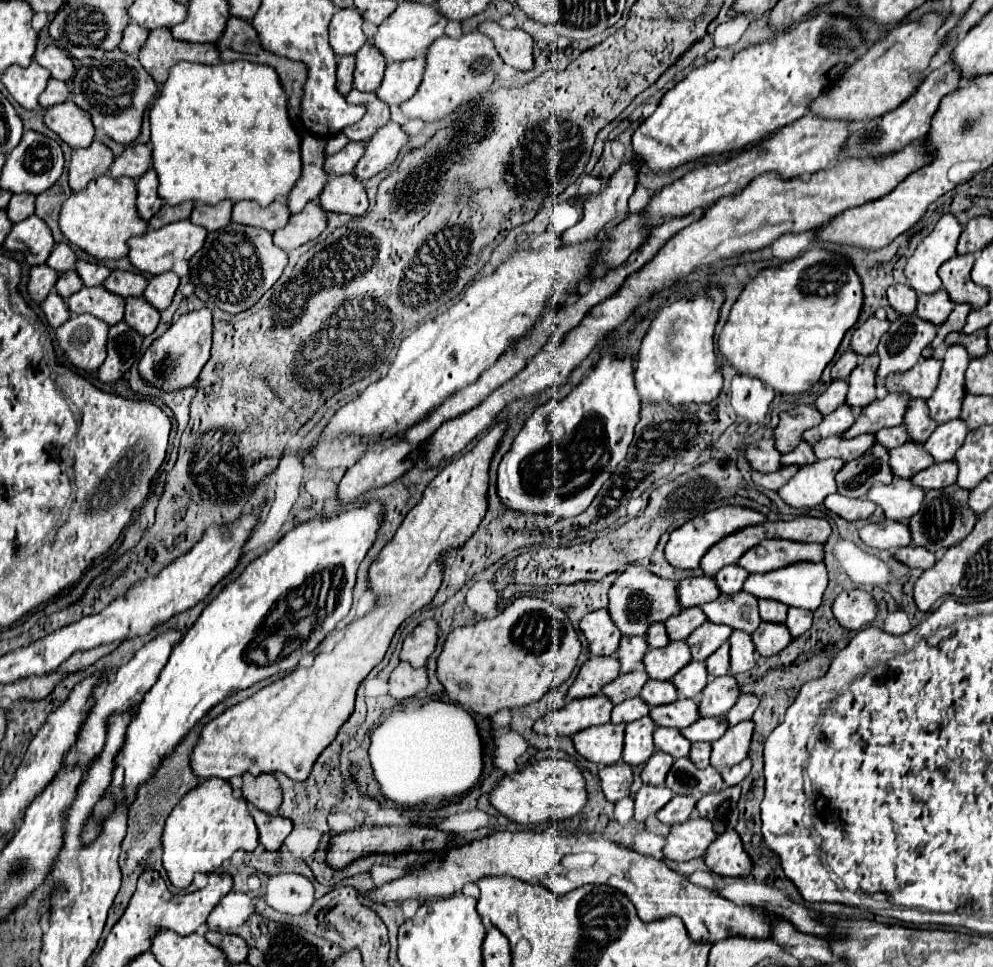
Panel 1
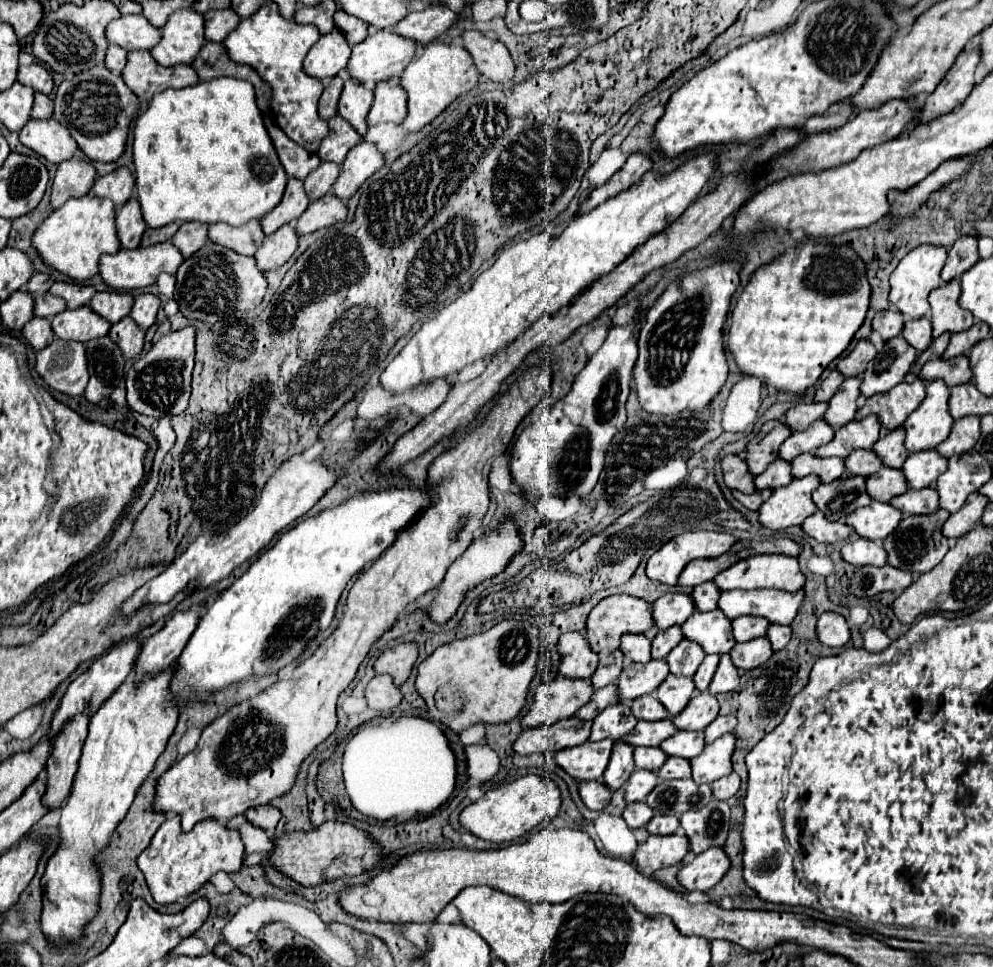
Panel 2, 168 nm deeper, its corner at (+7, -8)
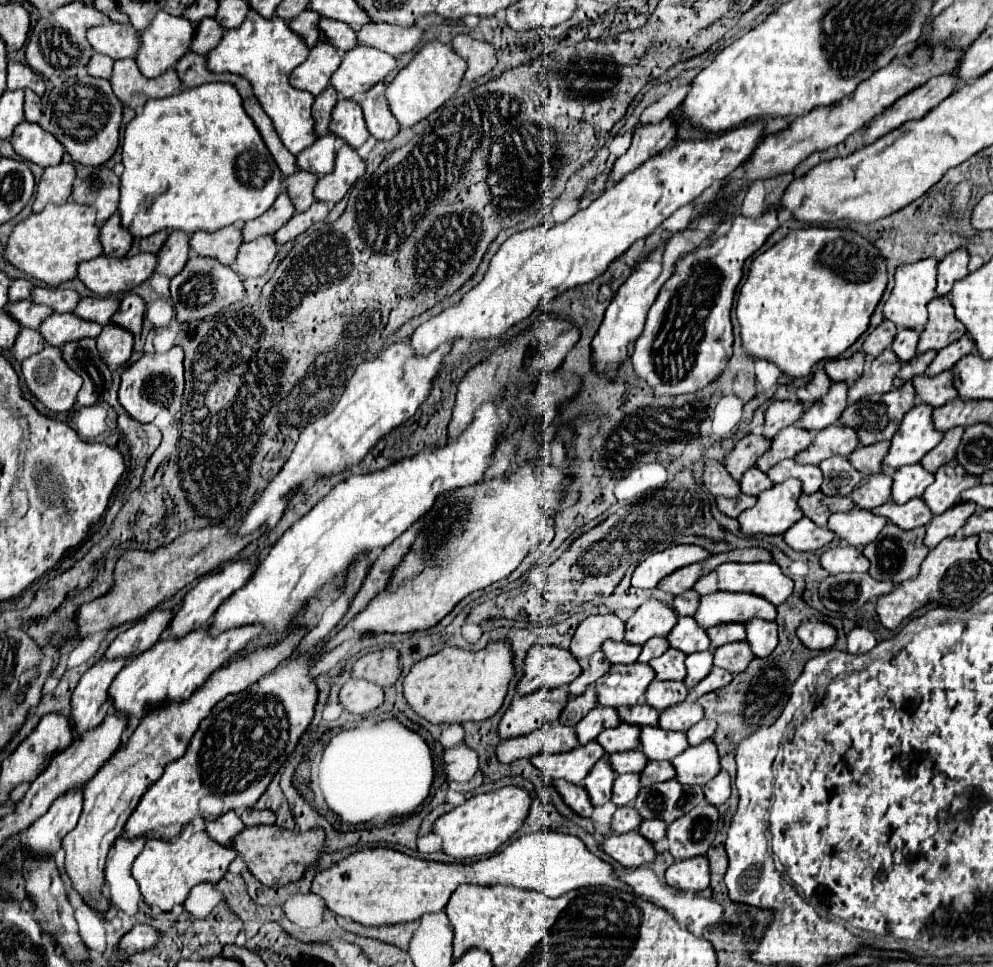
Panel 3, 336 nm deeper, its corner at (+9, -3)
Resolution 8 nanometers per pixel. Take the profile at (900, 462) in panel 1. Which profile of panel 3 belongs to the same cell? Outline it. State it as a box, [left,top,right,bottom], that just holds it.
[851,473,893,509]

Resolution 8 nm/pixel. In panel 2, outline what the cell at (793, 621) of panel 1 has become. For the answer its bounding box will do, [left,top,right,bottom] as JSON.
[767,624,791,652]

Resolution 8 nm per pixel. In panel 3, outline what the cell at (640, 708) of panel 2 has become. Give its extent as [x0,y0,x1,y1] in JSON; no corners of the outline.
[619,703,659,725]

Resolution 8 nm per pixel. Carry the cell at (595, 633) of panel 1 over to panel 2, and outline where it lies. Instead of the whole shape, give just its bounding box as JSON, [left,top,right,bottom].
[557,632,599,678]

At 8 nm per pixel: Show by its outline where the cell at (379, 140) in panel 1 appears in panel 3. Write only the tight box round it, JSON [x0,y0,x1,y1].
[315,145,367,203]

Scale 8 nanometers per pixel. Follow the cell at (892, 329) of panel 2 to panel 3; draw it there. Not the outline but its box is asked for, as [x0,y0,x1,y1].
[863,319,897,359]

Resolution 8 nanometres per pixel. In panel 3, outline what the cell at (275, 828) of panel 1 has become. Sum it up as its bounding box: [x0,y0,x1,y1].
[205,811,245,847]

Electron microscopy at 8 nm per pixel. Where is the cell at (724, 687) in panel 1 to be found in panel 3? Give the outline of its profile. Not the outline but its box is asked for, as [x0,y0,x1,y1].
[659,703,703,731]

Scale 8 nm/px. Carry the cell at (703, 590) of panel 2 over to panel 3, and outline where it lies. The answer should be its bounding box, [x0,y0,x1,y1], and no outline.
[673,589,701,615]

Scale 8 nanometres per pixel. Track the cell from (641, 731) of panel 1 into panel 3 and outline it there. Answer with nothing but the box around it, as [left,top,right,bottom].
[583,753,617,805]

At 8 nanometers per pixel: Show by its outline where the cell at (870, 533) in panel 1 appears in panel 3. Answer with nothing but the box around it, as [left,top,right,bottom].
[821,545,869,575]

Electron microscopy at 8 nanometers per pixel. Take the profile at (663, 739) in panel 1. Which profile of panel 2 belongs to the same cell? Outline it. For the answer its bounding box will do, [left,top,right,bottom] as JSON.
[633,748,667,770]

